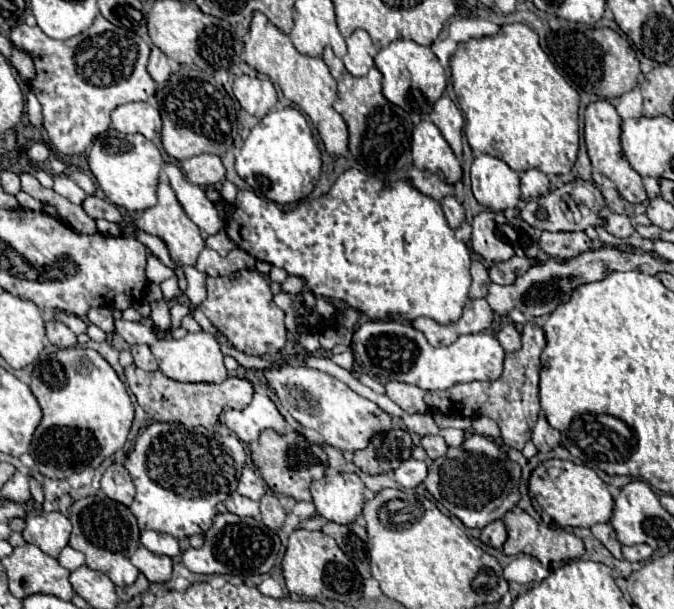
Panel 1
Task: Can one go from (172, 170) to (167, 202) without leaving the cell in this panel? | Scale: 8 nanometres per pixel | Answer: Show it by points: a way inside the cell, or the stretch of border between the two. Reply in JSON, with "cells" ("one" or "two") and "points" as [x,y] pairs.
{"cells":"two","points":[[164,177],[174,189],[179,203],[184,208],[184,212],[198,226],[200,234],[205,239]]}

